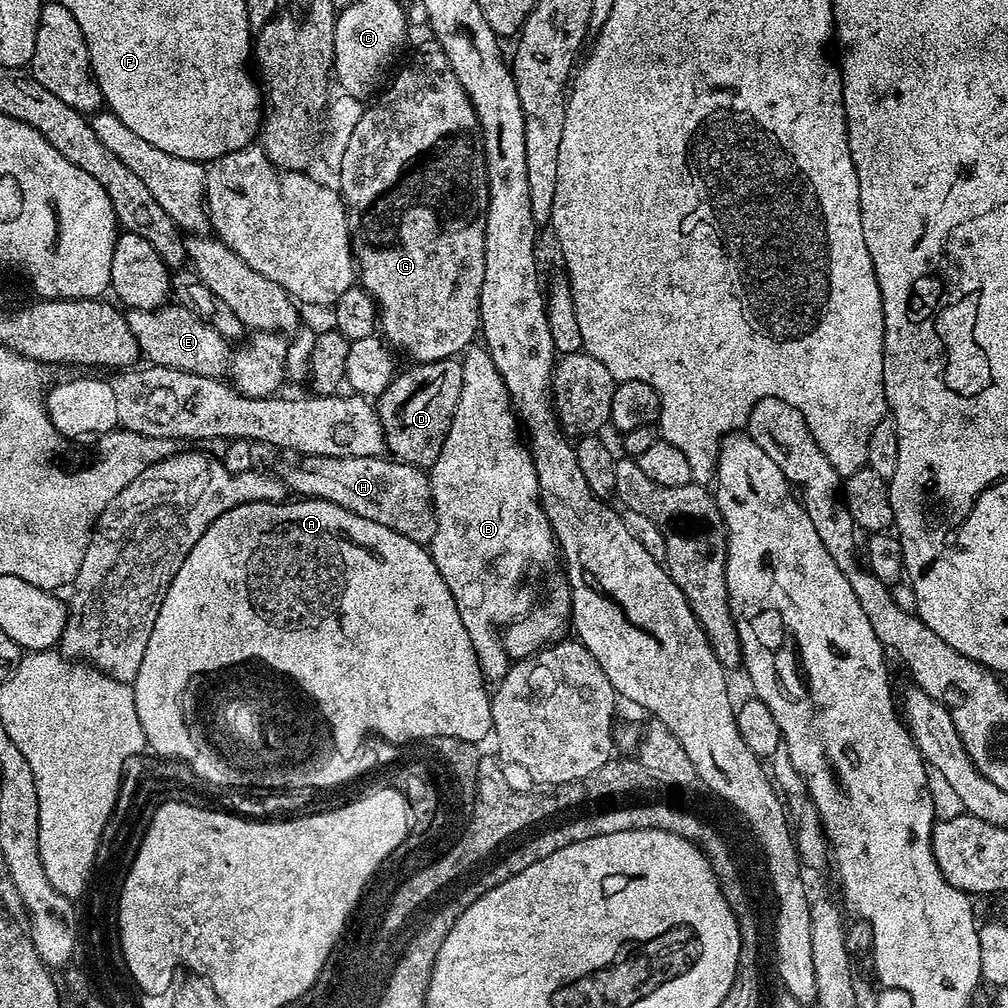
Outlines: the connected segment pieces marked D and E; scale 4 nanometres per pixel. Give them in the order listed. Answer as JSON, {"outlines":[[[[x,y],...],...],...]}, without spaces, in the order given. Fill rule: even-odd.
{"outlines":[[[[456,358],[425,364],[416,362],[411,366],[413,368],[406,369],[404,373],[393,375],[374,407],[380,415],[387,451],[395,459],[428,470],[442,450],[442,442],[458,406],[458,394],[462,394],[462,366]]],[[[169,302],[155,310],[131,309],[127,318],[143,359],[149,365],[157,368],[177,368],[199,376],[224,378],[229,375],[234,353],[229,341],[212,328],[209,321],[197,316],[191,308],[183,308],[179,302]]]]}

